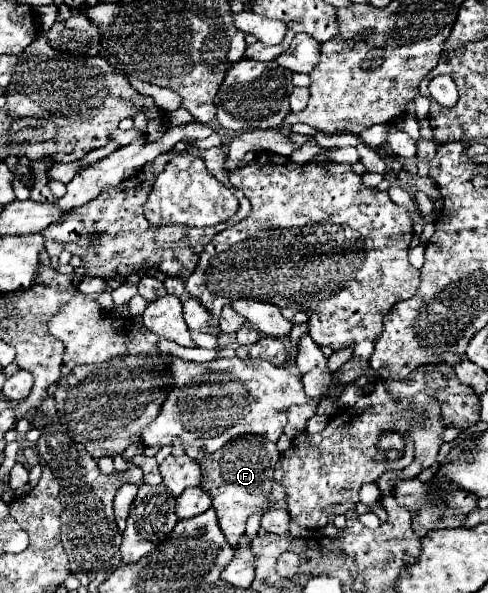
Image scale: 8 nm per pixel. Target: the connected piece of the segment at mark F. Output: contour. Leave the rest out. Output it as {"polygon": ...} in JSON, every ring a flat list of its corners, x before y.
{"polygon":[[247,435,235,437,235,441,223,445,223,449,213,453,213,457,201,461,201,489,211,495,219,527,231,547,237,547,239,537,245,533,245,521,249,519,249,515,269,511,273,469,277,465,277,459,279,451,275,443,263,441,263,437]]}

